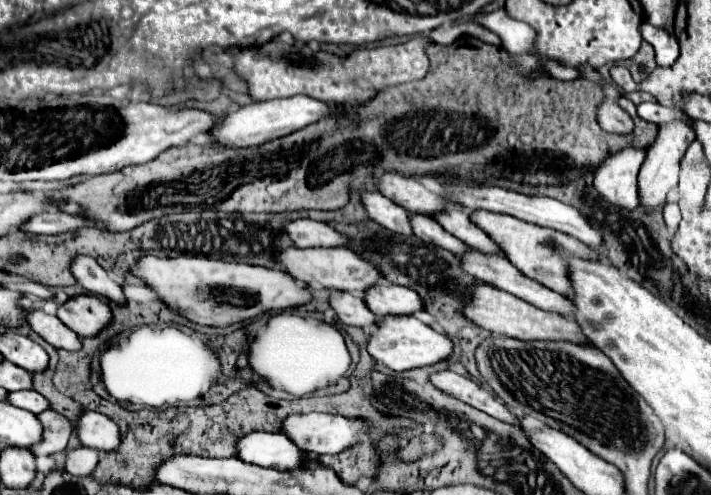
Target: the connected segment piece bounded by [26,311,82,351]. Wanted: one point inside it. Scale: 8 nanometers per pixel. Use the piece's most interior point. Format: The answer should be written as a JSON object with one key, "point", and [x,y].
{"point":[49,327]}

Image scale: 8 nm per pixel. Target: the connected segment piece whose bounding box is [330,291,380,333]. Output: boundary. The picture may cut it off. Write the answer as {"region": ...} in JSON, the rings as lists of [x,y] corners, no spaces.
{"region":[[[334,291],[330,297],[330,303],[332,303],[334,311],[338,313],[338,319],[344,325],[356,325],[368,333],[374,333],[374,325],[378,325],[380,317],[370,313],[370,309],[360,293]]]}

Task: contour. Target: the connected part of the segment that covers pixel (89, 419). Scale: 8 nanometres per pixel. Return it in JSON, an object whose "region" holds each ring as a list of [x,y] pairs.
{"region":[[[84,411],[80,417],[80,429],[78,429],[80,441],[86,447],[98,449],[98,451],[114,451],[122,443],[122,435],[118,425],[96,411]]]}

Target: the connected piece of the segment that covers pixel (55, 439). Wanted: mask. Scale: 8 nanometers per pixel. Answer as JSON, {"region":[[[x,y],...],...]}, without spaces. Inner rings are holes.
{"region":[[[54,409],[40,413],[38,419],[44,425],[44,441],[34,445],[32,453],[38,457],[38,455],[50,455],[50,453],[66,449],[70,433],[74,429],[72,421],[60,413],[54,413]]]}

